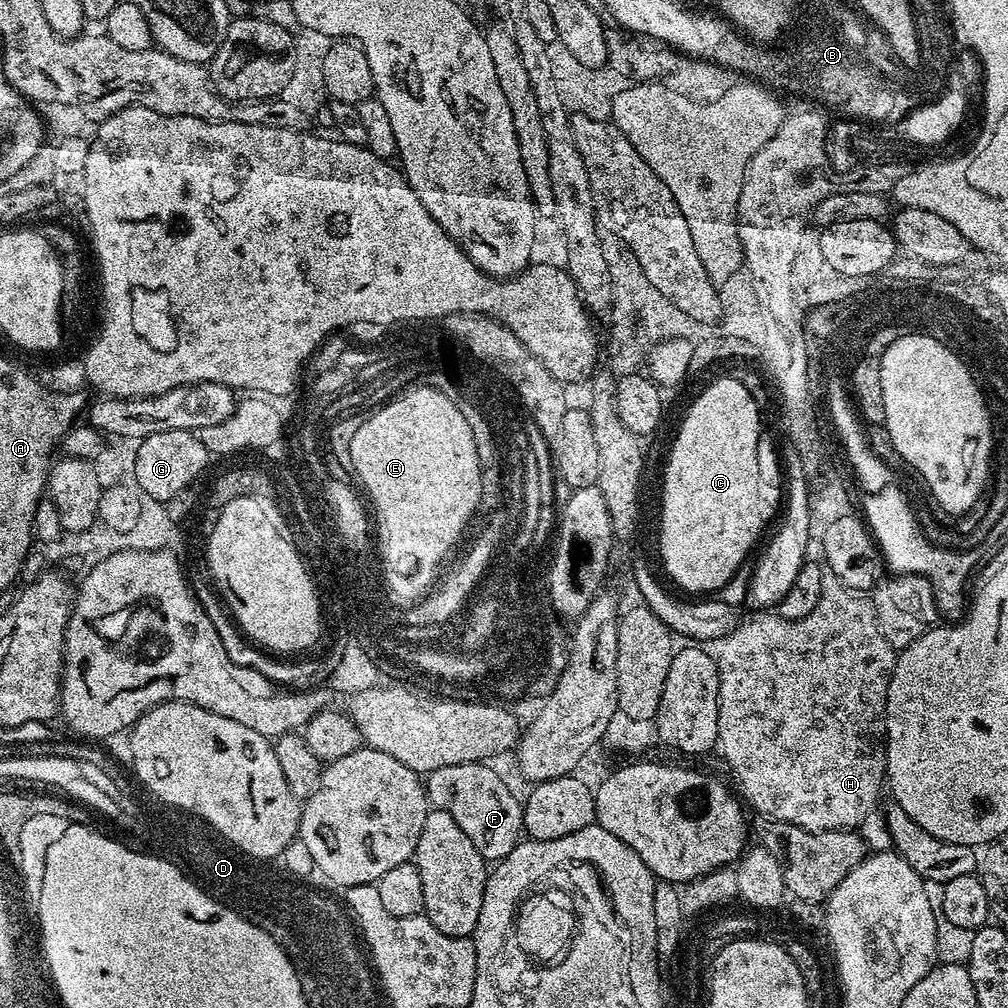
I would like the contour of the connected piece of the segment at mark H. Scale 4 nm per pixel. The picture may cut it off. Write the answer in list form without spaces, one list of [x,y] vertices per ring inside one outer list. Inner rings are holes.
[[[825,571],[822,578],[822,599],[818,602],[818,606],[811,614],[806,614],[806,618],[801,620],[787,620],[777,614],[775,610],[760,610],[752,616],[749,620],[741,619],[735,629],[733,629],[736,636],[732,636],[732,640],[728,640],[728,648],[724,648],[724,660],[720,660],[720,665],[716,667],[718,674],[724,672],[724,708],[718,706],[718,738],[716,743],[718,745],[718,752],[724,755],[726,763],[732,767],[732,772],[736,775],[736,780],[740,783],[738,792],[741,797],[749,805],[753,804],[755,811],[762,815],[772,816],[774,820],[781,820],[784,823],[792,823],[794,826],[802,827],[806,831],[842,831],[844,829],[856,830],[859,829],[860,823],[880,803],[880,791],[883,793],[886,788],[886,733],[884,730],[884,711],[886,710],[886,694],[890,686],[890,678],[892,671],[896,665],[896,658],[898,655],[897,649],[890,646],[890,642],[886,642],[886,638],[882,638],[882,630],[878,630],[878,622],[874,614],[874,606],[871,599],[867,595],[861,594],[855,588],[847,588],[835,574],[830,571]]]

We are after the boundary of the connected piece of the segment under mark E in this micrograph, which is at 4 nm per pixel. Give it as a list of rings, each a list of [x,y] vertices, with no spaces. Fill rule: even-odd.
[[[439,387],[415,388],[367,417],[350,445],[350,468],[364,483],[363,491],[369,492],[380,507],[383,555],[390,563],[392,585],[399,592],[407,588],[424,594],[430,588],[428,580],[435,581],[441,575],[440,563],[459,546],[476,507],[481,507],[483,478],[474,434],[458,406]]]

